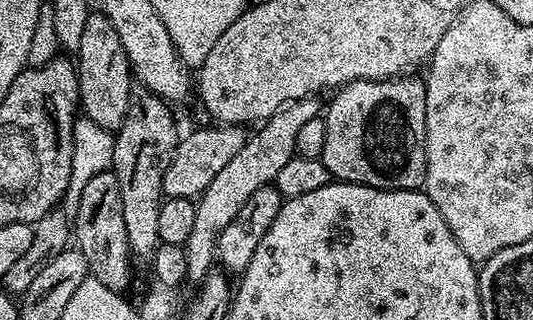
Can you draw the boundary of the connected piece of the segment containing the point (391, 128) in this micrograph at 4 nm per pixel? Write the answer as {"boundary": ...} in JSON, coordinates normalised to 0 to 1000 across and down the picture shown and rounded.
{"boundary":[[[765,231],[730,250],[666,250],[660,263],[647,263],[627,291],[621,328],[612,328],[610,372],[614,403],[610,406],[610,469],[602,491],[606,513],[617,531],[617,544],[645,575],[683,575],[702,588],[769,588],[784,591],[792,578],[801,541],[801,484],[797,481],[797,259],[784,250],[784,234]]]}

